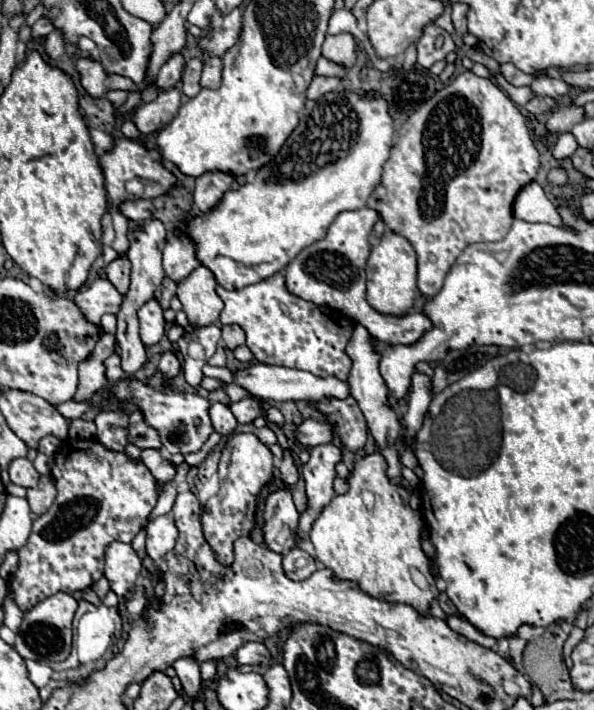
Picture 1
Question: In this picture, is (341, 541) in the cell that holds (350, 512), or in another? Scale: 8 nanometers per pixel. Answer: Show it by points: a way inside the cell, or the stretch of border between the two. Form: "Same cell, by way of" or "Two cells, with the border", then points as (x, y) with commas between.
Same cell, by way of (347, 527)

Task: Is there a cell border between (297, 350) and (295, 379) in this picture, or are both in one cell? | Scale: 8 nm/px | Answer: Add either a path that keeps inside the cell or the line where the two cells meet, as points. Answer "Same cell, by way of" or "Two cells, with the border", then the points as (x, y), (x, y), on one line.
Two cells, with the border (254, 362), (286, 366), (287, 368), (306, 369), (311, 374), (319, 376), (319, 378), (335, 377), (343, 382), (348, 382)

